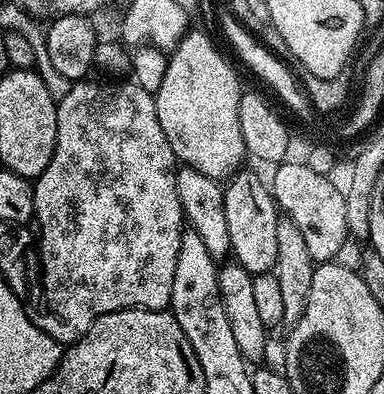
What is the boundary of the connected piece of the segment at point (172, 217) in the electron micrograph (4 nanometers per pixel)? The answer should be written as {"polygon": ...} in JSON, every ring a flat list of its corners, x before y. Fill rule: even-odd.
{"polygon":[[77,82,72,85,73,88,65,97,57,100,57,137,55,138,55,150,51,154,51,162,43,174,36,177,33,184,33,193,35,194,35,217,39,220,41,232,39,235,39,252,41,248,41,309,35,312,35,323,37,327,42,328,51,338,55,338,58,344,68,346,74,344,90,328,90,326,103,314,117,312,121,308,152,308,154,310,165,310,169,308,169,299,171,298,171,282,175,282,175,262,179,258,179,242,183,231,183,217,181,207,179,206,179,194,175,190,175,178,179,161,173,155,171,146,167,142,167,134,163,134,163,126,159,126,157,117,157,102,154,93,143,90,143,86,132,82,105,82,109,84,89,84,90,82]]}

